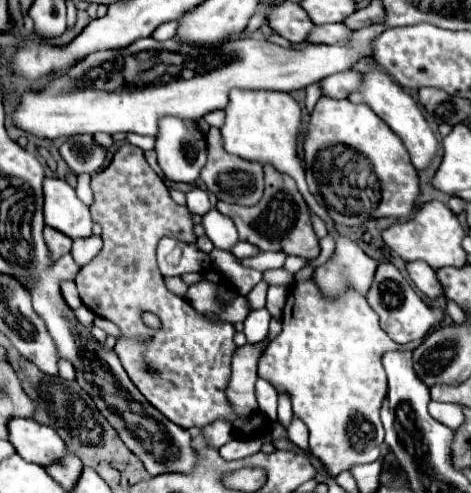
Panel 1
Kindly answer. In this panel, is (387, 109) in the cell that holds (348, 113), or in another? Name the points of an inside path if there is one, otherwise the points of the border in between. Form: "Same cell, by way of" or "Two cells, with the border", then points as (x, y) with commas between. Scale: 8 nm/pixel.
Two cells, with the border (347, 99), (354, 104), (368, 104), (388, 124), (404, 143), (409, 159), (418, 172)

